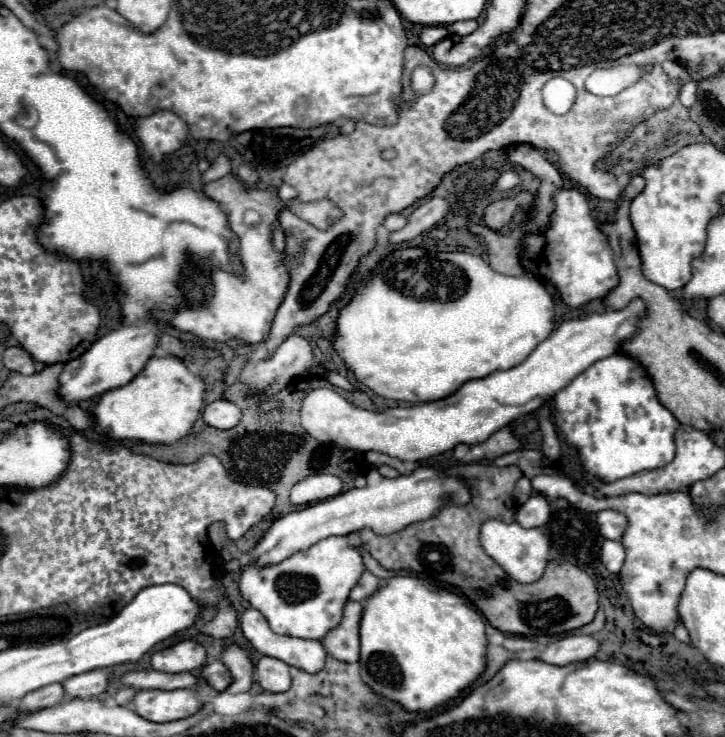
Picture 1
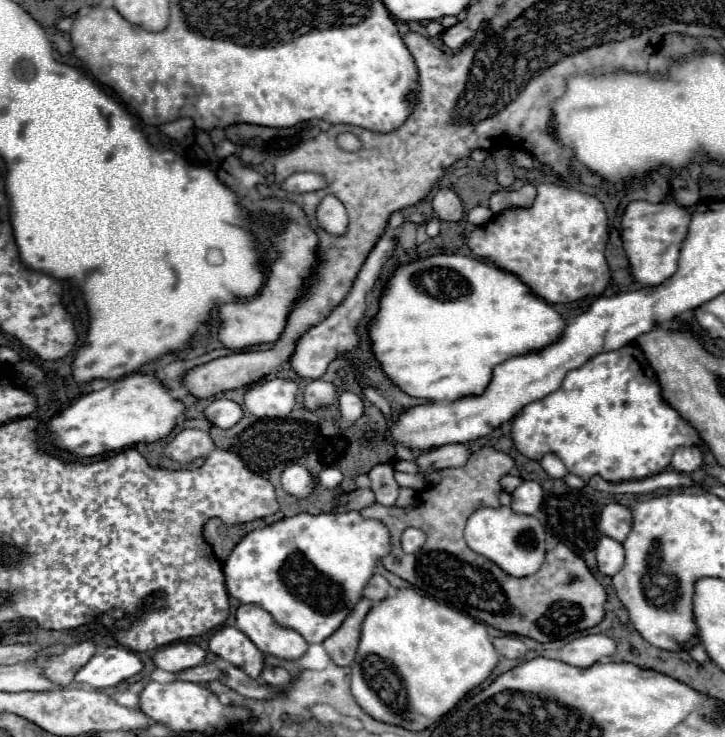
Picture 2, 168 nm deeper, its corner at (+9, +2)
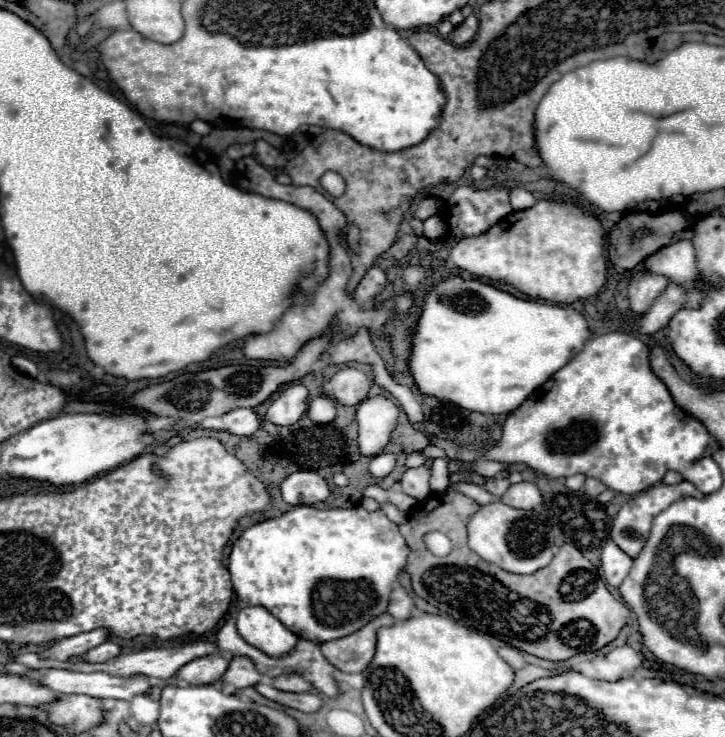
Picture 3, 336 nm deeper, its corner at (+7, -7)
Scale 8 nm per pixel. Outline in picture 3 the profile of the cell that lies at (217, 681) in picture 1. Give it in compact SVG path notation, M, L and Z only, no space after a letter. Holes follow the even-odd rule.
M257 684L255 686L259 694L263 694L269 700L275 700L287 708L295 708L301 712L317 712L323 708L325 704L325 696L321 696L319 692L303 692L303 694L291 694L291 692L281 692L273 686L267 684Z

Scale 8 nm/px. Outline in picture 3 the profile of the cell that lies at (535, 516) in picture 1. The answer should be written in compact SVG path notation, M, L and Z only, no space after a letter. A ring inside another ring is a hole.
M531 482L511 484L507 488L507 492L501 496L501 500L505 504L509 504L513 508L521 508L521 510L533 510L533 508L541 506L541 502L543 502L539 488Z

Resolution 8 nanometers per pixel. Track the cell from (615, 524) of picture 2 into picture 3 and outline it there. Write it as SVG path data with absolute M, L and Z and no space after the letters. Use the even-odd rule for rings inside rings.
M683 480L683 482L675 484L675 486L655 484L655 486L647 488L645 492L641 492L639 496L635 496L635 498L629 500L627 504L623 504L623 508L619 510L619 514L615 516L615 520L613 520L613 524L611 524L611 540L613 540L625 554L629 554L631 558L637 558L639 552L641 552L641 548L645 546L645 540L647 540L649 532L651 532L651 522L653 522L653 518L655 518L657 514L661 514L661 512L663 512L669 504L673 504L677 498L689 496L689 494L693 494L693 496L697 496L697 498L703 498L703 494L701 494L691 482L687 482L687 480Z

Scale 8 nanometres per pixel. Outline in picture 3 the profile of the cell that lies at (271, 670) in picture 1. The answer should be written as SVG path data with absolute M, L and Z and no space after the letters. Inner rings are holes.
M281 674L275 678L275 688L285 692L309 692L313 690L313 684L305 680L301 674Z

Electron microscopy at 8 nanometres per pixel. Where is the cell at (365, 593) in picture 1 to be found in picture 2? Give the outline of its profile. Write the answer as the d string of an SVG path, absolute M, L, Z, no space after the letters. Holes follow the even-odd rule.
M373 575L371 581L367 583L367 587L363 589L363 597L377 603L377 601L385 599L389 595L389 591L391 591L391 585L387 583L387 579L381 575Z

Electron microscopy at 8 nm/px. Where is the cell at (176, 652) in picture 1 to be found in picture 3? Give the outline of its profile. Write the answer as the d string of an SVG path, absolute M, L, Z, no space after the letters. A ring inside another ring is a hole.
M223 654L203 656L203 658L197 658L189 664L185 664L177 672L177 676L189 684L215 684L225 674L229 660L231 660L231 656L223 656Z

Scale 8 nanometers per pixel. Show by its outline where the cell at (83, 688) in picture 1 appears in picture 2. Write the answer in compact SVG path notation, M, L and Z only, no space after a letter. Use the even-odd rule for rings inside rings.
M107 647L105 651L93 655L87 665L75 673L75 683L89 685L93 689L105 689L139 673L141 669L143 663L133 651L123 647Z

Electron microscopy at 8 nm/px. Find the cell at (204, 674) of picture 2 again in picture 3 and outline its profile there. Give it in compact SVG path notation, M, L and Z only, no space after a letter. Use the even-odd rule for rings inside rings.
M237 656L231 660L229 670L223 676L223 684L235 684L237 688L247 688L247 686L255 686L261 682L261 674L257 672L253 660L249 660L247 656Z

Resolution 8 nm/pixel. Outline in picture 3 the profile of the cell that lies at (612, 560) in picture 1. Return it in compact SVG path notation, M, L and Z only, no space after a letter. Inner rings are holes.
M609 540L603 548L601 564L603 564L605 582L611 586L619 586L625 580L625 576L631 572L633 560L621 548L617 548L617 544L613 544L613 540Z

